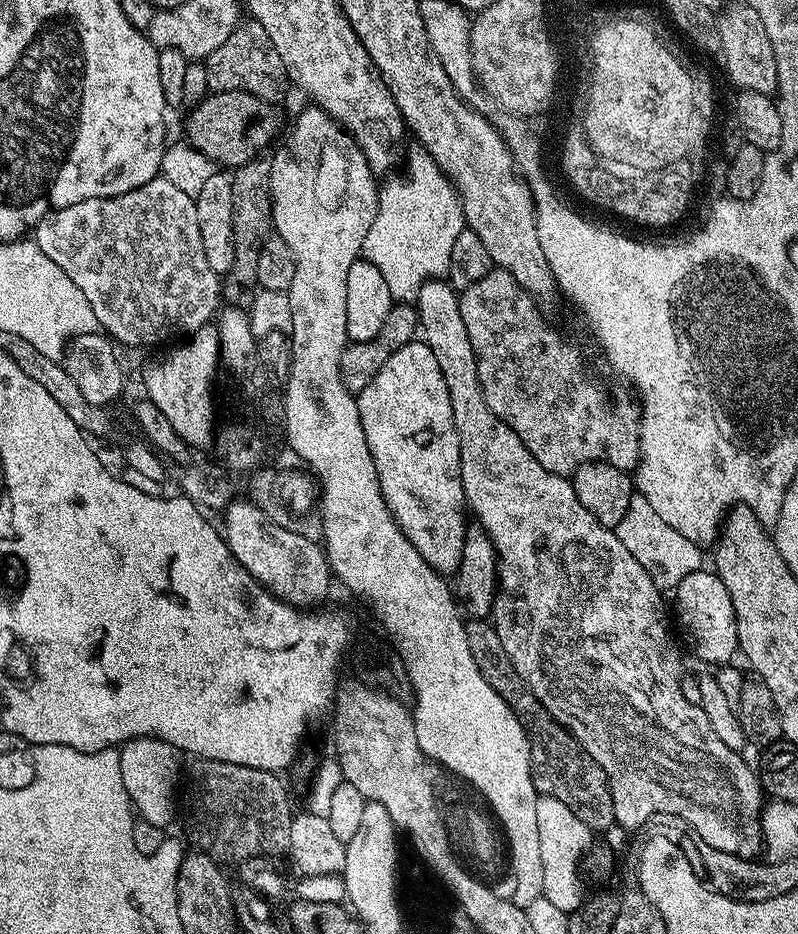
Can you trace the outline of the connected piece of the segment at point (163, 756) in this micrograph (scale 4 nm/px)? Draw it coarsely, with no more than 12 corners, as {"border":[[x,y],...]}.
{"border":[[139,736],[119,745],[135,815],[176,816],[181,753]]}

